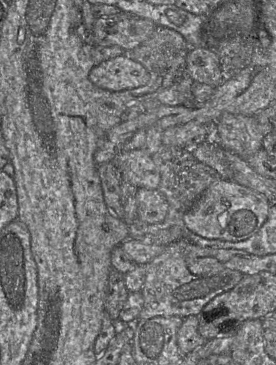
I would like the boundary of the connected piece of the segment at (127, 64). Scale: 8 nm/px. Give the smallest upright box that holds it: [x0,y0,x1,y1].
[89,53,149,92]

